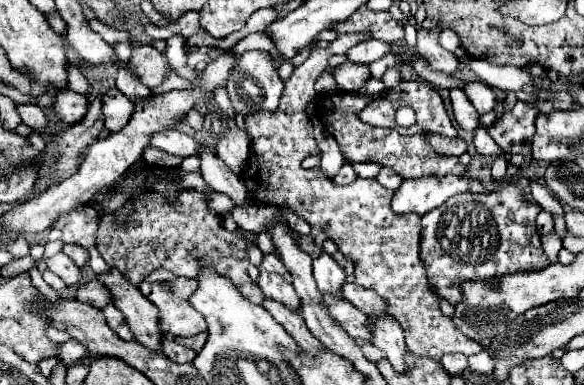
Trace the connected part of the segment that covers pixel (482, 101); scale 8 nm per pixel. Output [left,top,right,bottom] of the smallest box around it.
[465,82,495,114]

